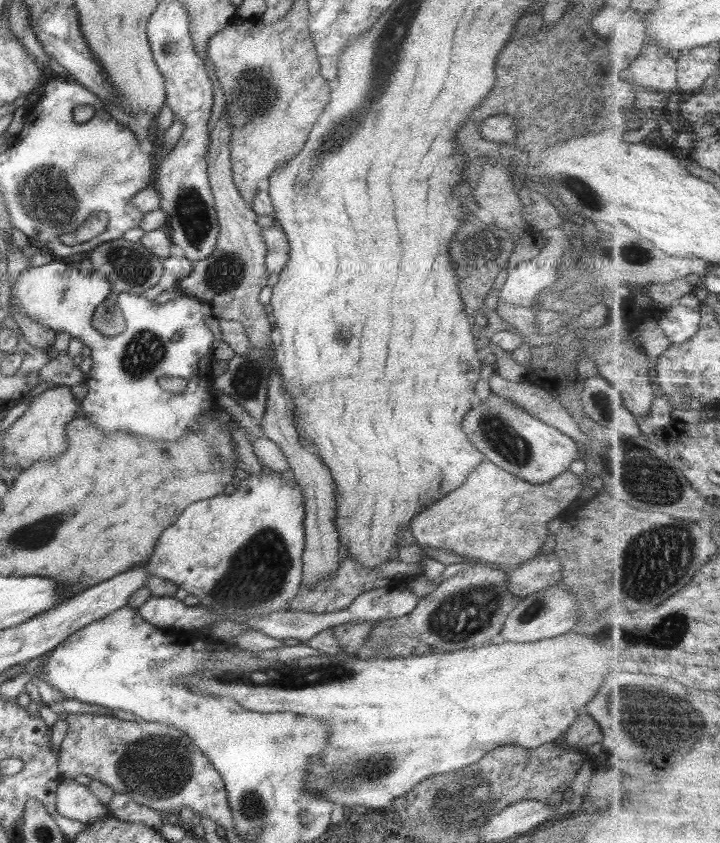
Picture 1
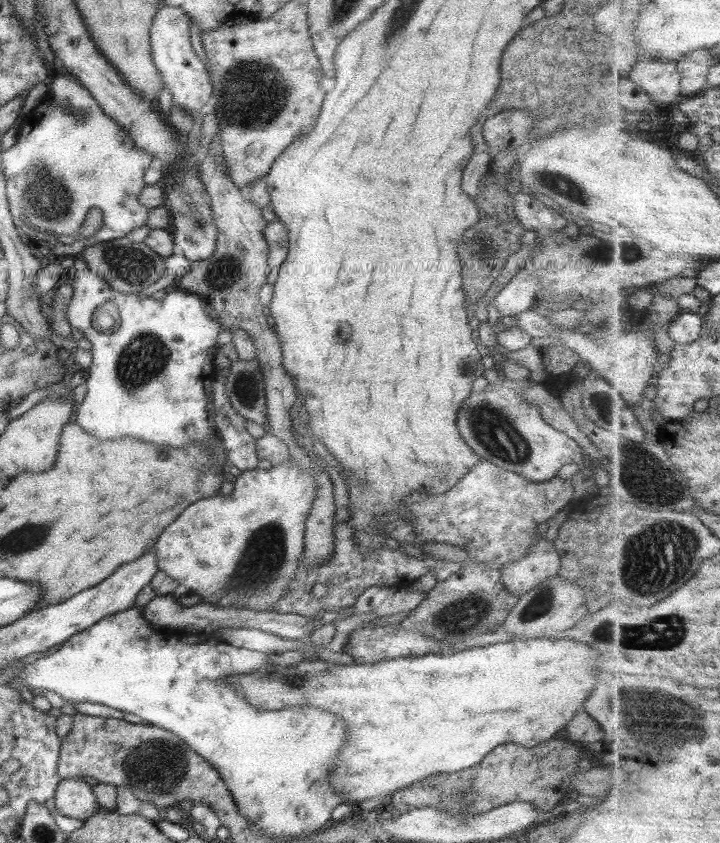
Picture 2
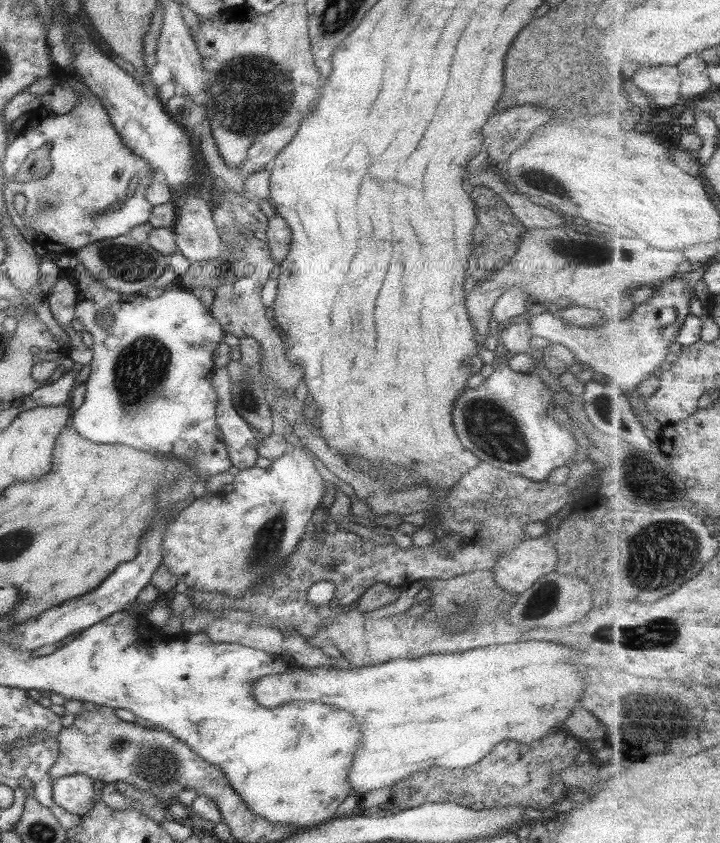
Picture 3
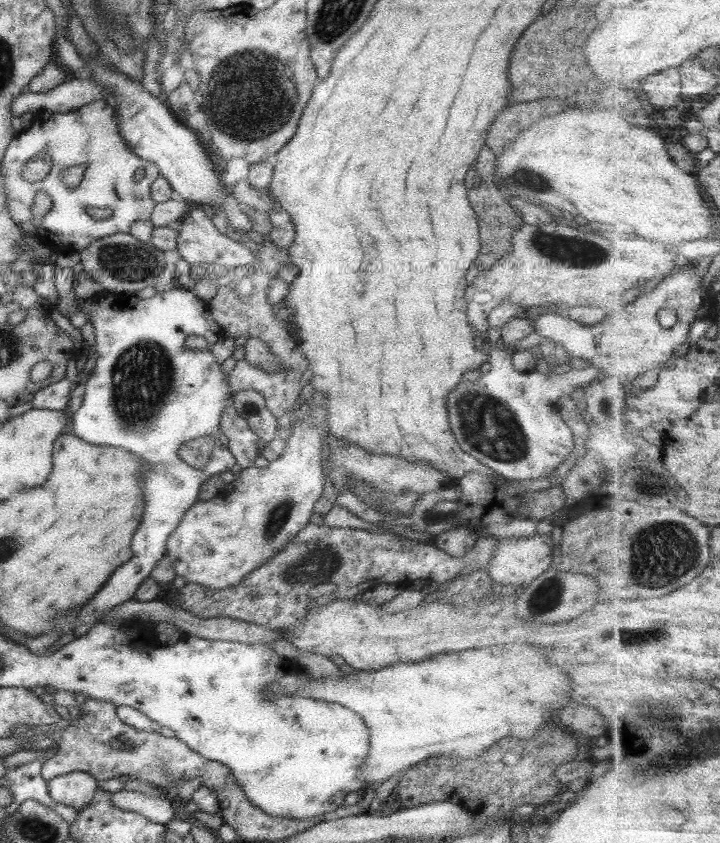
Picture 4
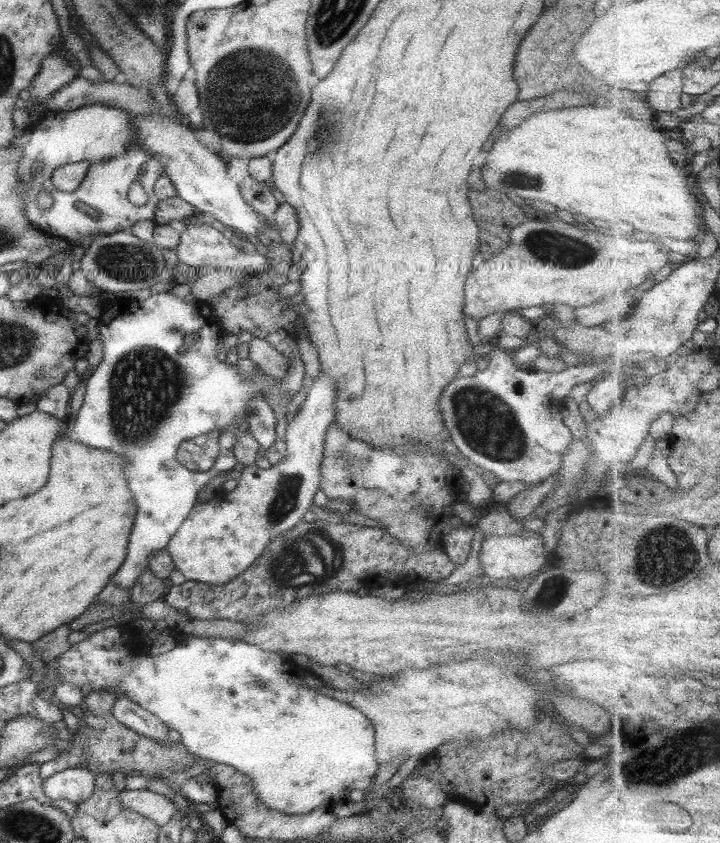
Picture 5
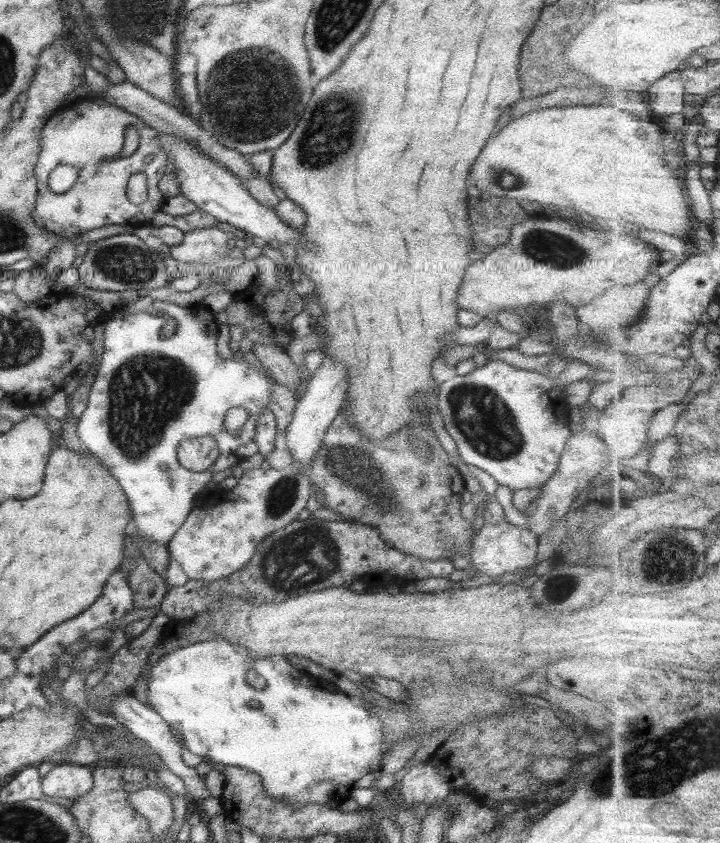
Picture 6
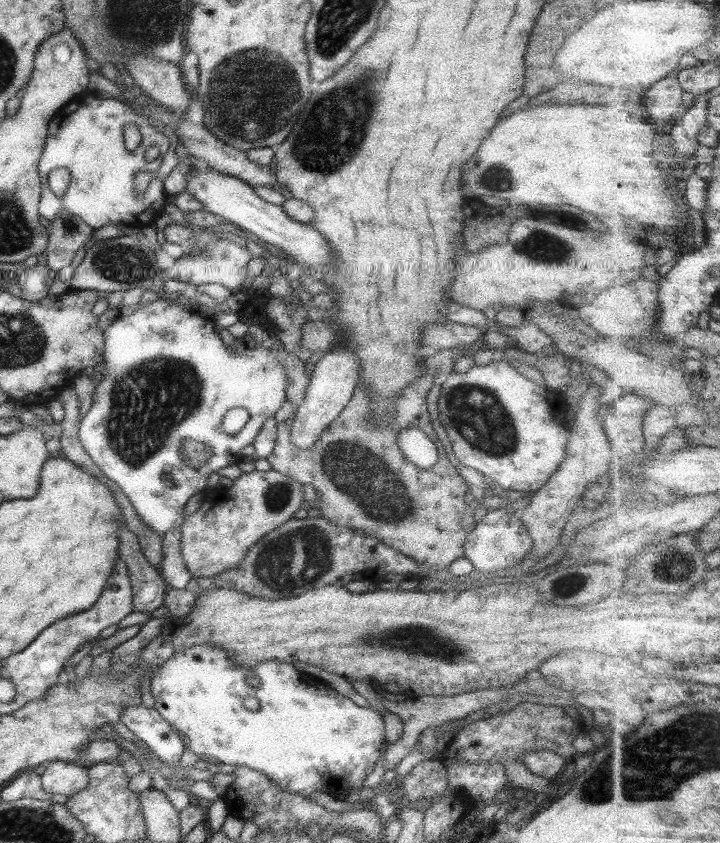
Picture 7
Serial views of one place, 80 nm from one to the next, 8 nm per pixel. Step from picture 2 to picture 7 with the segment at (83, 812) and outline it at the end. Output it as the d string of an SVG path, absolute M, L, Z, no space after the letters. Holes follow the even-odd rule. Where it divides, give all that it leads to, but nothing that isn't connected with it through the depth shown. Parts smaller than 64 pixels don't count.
M52 761L45 765L40 775L40 785L47 794L73 796L87 786L87 768L63 761Z

